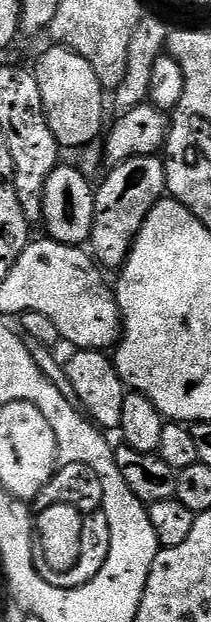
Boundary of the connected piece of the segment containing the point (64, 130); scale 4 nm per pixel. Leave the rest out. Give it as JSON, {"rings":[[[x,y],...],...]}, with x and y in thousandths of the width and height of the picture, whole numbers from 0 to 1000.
{"rings":[[[237,72],[237,77],[185,92],[180,108],[166,106],[156,116],[190,137],[190,156],[209,169],[218,198],[246,207],[280,238],[355,236],[355,240],[384,240],[431,235],[460,225],[445,222],[464,215],[469,222],[493,211],[493,198],[483,204],[483,153],[493,154],[493,141],[483,132],[455,124],[455,111],[436,111],[436,105],[417,98],[398,98],[398,92],[379,92],[355,82],[332,82],[313,76]]]}

